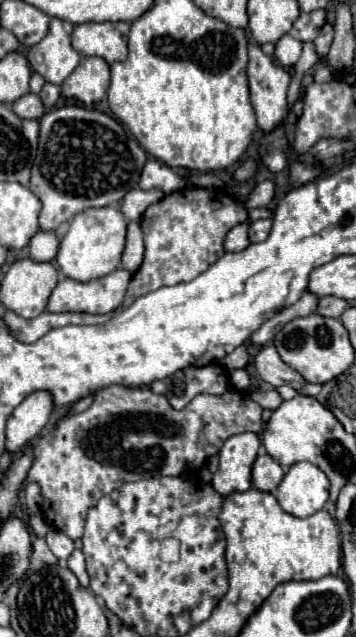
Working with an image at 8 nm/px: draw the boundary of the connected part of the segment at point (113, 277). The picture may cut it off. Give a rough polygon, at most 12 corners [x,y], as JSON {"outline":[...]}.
{"outline":[[130,273],[90,283],[62,279],[50,313],[110,313],[124,301]]}

